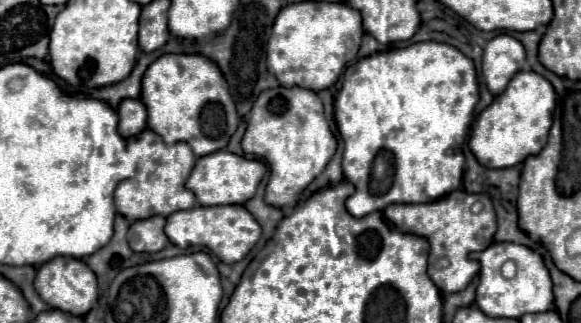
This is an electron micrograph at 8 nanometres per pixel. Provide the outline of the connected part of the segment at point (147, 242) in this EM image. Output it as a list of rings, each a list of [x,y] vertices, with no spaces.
[[[150,217],[130,225],[128,229],[128,243],[130,249],[136,253],[156,253],[164,249],[168,237],[164,233],[166,219],[164,217]]]

